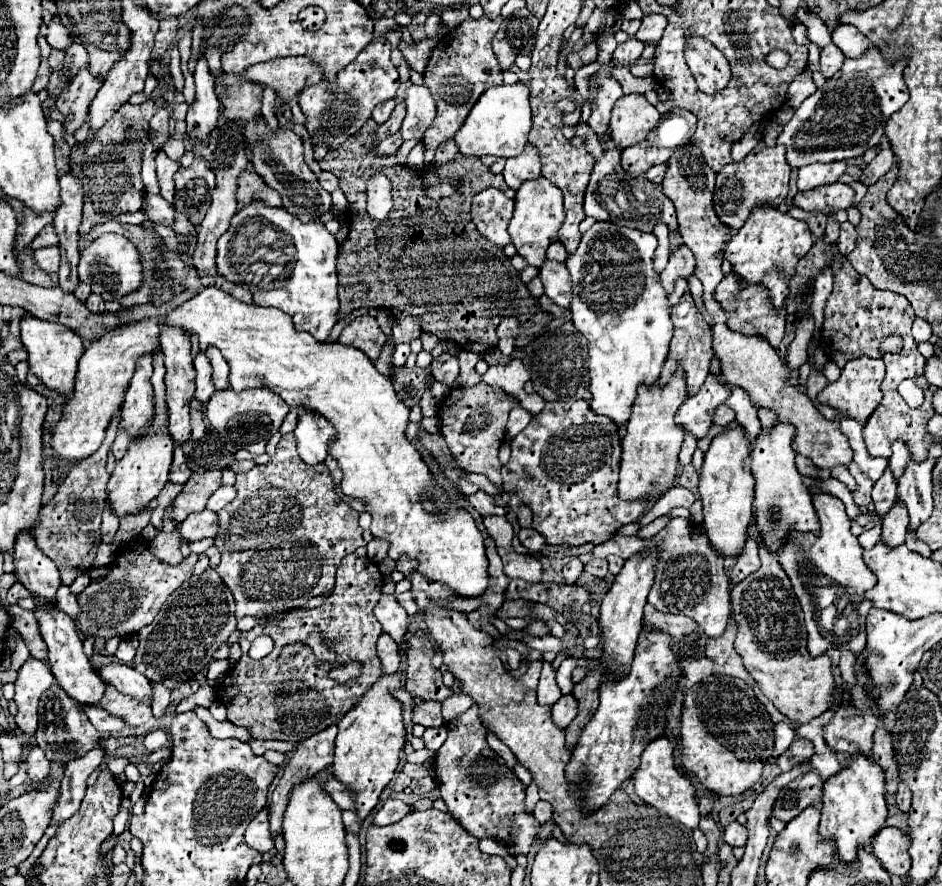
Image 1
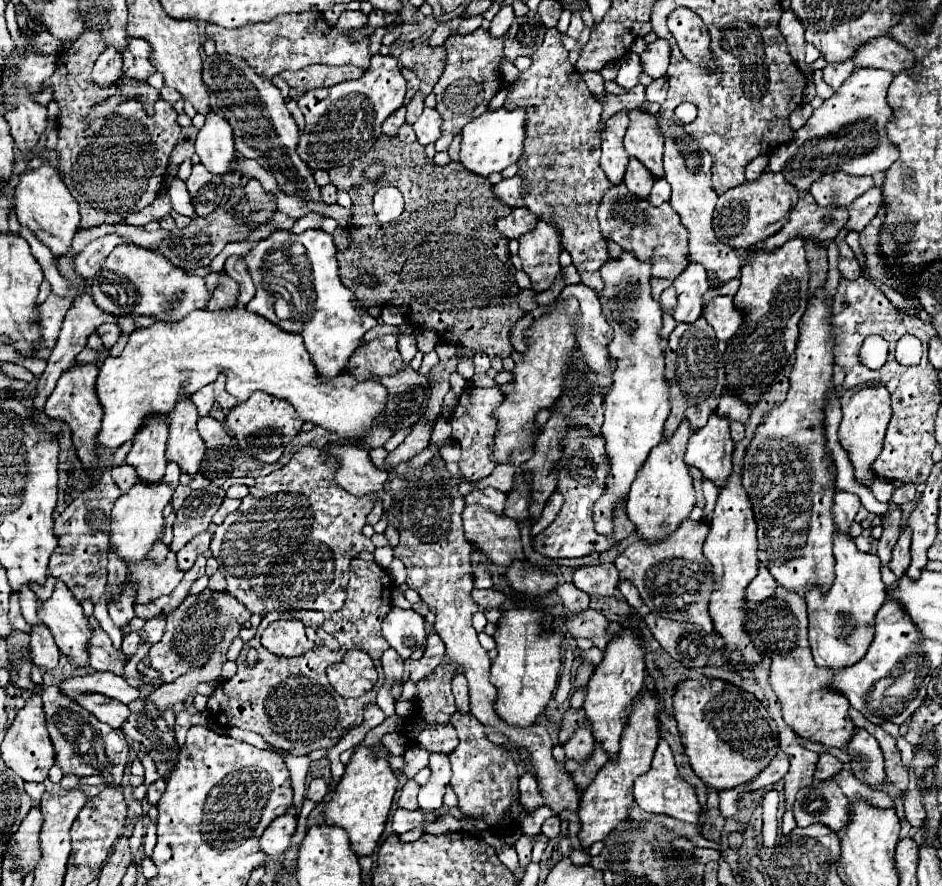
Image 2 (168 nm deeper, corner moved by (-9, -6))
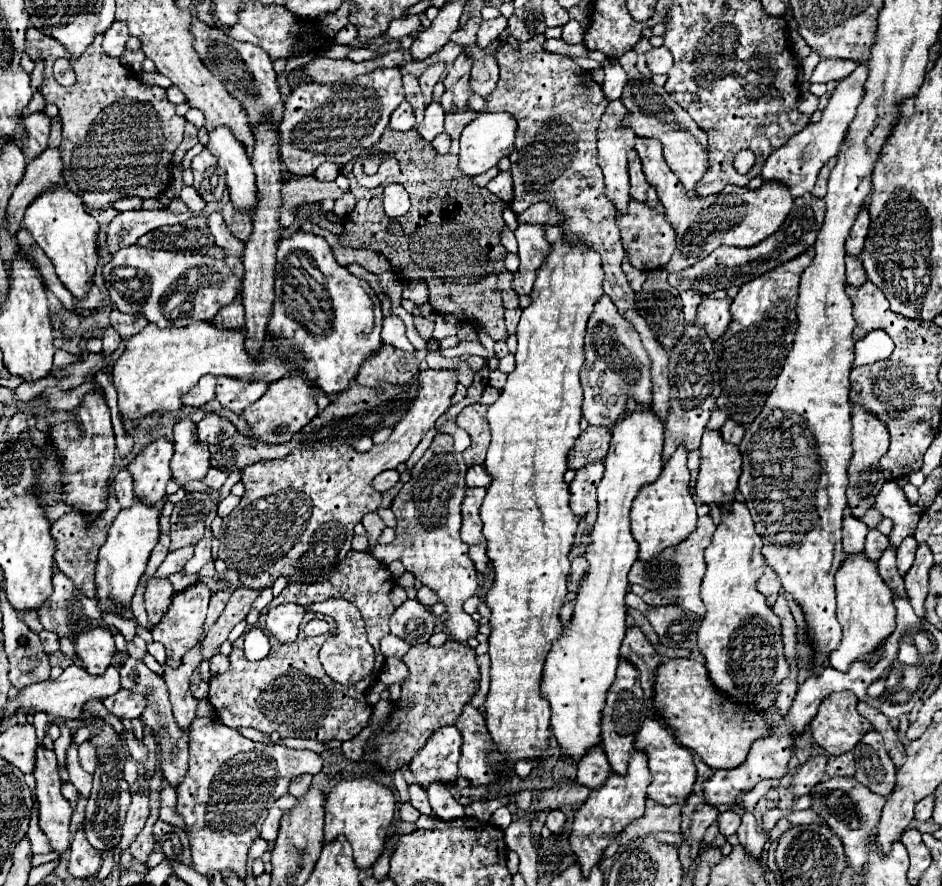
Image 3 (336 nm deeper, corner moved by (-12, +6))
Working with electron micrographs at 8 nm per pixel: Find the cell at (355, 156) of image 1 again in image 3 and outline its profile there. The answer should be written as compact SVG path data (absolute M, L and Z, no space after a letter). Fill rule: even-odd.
M386 130L378 148L396 154L400 162L398 180L404 184L412 206L404 216L388 218L382 208L384 188L362 188L354 180L352 164L346 164L342 174L350 180L356 206L344 220L346 234L340 236L340 242L350 248L370 248L384 254L402 282L412 278L426 280L430 304L438 314L454 314L464 322L478 322L492 340L506 340L502 294L496 282L506 254L506 248L500 244L500 232L504 228L502 208L508 204L486 188L476 188L472 178L462 176L458 156L436 154L432 144L422 140L416 130ZM416 148L422 148L422 152L416 152Z

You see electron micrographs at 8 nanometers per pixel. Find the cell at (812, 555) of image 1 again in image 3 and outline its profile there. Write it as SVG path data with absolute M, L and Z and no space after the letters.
M866 554L850 556L836 574L836 600L838 622L842 626L844 638L840 646L830 654L828 666L840 672L848 672L850 664L856 660L868 660L870 664L874 664L880 658L876 652L880 652L884 640L896 628L896 608L892 602L894 596L880 578L878 564L872 562Z

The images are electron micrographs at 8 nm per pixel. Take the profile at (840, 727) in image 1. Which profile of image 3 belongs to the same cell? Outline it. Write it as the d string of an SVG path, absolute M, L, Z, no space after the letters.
M870 730L860 744L854 748L856 758L856 780L880 796L890 796L896 786L898 768L892 764L888 752L884 750L882 736Z

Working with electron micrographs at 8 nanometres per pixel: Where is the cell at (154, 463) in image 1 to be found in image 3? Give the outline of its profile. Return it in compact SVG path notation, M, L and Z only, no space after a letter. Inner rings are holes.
M134 500L134 506L128 510L120 510L114 524L110 526L108 540L100 548L98 562L96 562L96 600L98 610L104 612L116 612L120 614L122 608L130 608L130 600L136 592L138 580L146 570L148 556L152 548L158 542L160 528L158 528L158 506L144 506L140 500ZM112 604L118 606L118 610L112 610Z

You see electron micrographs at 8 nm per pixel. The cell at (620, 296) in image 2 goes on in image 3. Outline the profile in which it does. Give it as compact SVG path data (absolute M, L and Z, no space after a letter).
M628 400L628 416L624 416L612 430L612 442L608 456L604 460L606 472L598 486L598 520L590 534L590 544L586 548L584 558L588 560L588 570L580 580L580 590L576 592L574 612L570 624L564 628L562 636L554 640L552 650L546 658L544 672L542 672L542 696L548 700L552 710L552 732L570 762L578 762L584 754L590 752L592 746L600 746L600 716L606 700L606 692L614 682L618 660L620 660L620 646L626 634L626 604L624 596L628 592L628 572L632 564L638 560L638 544L630 532L630 508L632 500L638 496L644 484L652 484L658 480L662 472L662 434L664 424L650 408L640 408L634 400Z

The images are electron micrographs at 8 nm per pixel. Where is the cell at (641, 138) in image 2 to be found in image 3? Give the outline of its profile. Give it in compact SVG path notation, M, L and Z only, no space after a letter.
M636 138L636 152L638 152L640 160L642 160L644 176L646 176L648 184L652 188L656 188L656 192L658 192L658 200L664 206L666 220L672 224L672 228L676 228L676 252L674 252L672 260L666 264L668 272L678 272L678 270L684 270L684 268L688 268L688 266L704 260L704 256L712 254L720 244L740 246L740 248L756 246L762 240L766 240L770 234L774 234L782 226L782 222L786 220L786 216L792 210L792 194L780 182L766 182L758 190L748 190L746 186L744 188L740 188L740 186L726 186L722 192L712 194L708 198L688 198L684 186L676 180L674 172L668 170L668 164L664 162L660 144L656 140L652 140L652 138Z

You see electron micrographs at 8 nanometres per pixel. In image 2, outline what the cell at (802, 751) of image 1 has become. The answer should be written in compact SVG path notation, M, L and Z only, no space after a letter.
M819 754L813 780L815 780L815 782L827 780L827 778L831 778L833 774L837 774L841 768L843 768L843 764L841 764L835 756L831 756L831 754Z

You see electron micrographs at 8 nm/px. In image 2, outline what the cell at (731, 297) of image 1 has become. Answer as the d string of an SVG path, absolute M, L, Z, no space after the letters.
M717 296L703 306L705 320L713 326L719 340L729 340L741 328L745 312L741 312L731 296Z

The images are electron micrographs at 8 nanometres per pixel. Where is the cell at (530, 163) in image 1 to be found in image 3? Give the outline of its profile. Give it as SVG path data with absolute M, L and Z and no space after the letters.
M498 172L498 176L492 178L492 180L486 184L486 188L488 188L492 194L496 194L500 200L510 202L510 200L512 200L512 176L510 176L510 172Z

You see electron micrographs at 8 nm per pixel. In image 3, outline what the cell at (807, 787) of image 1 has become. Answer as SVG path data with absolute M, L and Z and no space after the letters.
M830 778L814 786L810 794L814 800L812 810L816 810L822 818L826 818L832 832L840 836L848 862L854 868L862 868L868 862L868 842L876 836L880 812L886 804L886 798L874 794L870 788L856 782L854 778Z

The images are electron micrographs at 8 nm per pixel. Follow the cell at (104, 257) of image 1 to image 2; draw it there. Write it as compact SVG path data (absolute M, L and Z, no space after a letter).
M119 244L113 248L91 282L91 296L103 312L115 316L149 314L163 322L181 320L191 310L205 308L209 302L209 292L203 278L189 276L161 254L135 244Z

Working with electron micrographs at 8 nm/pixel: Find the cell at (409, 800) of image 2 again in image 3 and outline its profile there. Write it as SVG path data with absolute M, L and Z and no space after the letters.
M412 784L410 786L410 804L414 806L414 808L418 808L418 812L420 814L426 814L426 816L430 816L432 814L432 808L430 808L430 804L428 804L428 796L426 796L426 792L418 786L418 784Z

